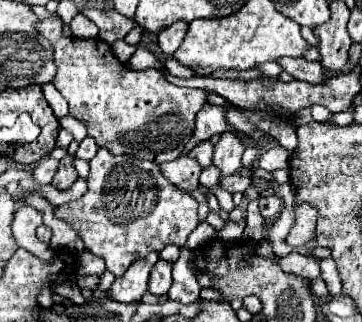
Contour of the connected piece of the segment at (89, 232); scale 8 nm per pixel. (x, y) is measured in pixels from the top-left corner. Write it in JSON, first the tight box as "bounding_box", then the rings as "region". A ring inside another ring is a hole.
{"bounding_box":[54,148,198,276],"region":[[[100,148],[90,160],[86,182],[86,194],[74,202],[58,206],[54,216],[66,220],[84,240],[86,248],[100,256],[106,262],[108,272],[116,276],[122,276],[132,262],[150,252],[162,252],[168,244],[182,246],[188,234],[198,226],[198,202],[188,192],[176,190],[154,162],[114,156]]]}

